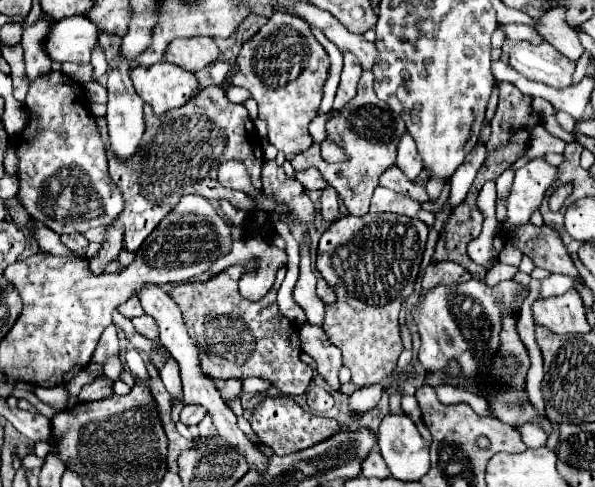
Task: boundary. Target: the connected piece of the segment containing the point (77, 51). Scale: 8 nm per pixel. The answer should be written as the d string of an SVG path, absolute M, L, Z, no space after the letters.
M71 16L59 20L47 36L45 50L55 62L89 64L101 30L87 16Z

